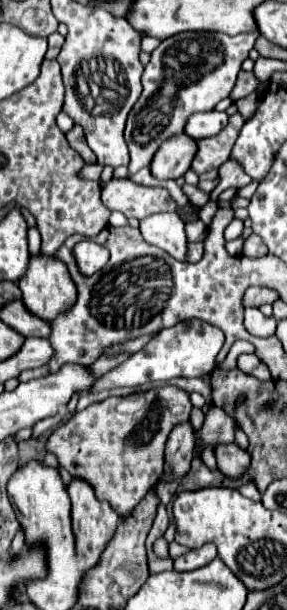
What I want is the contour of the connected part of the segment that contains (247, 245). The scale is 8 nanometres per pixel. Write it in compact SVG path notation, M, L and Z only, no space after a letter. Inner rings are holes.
M249 235L243 243L243 253L247 257L263 257L267 255L267 245L263 243L263 239L259 239L259 235Z

